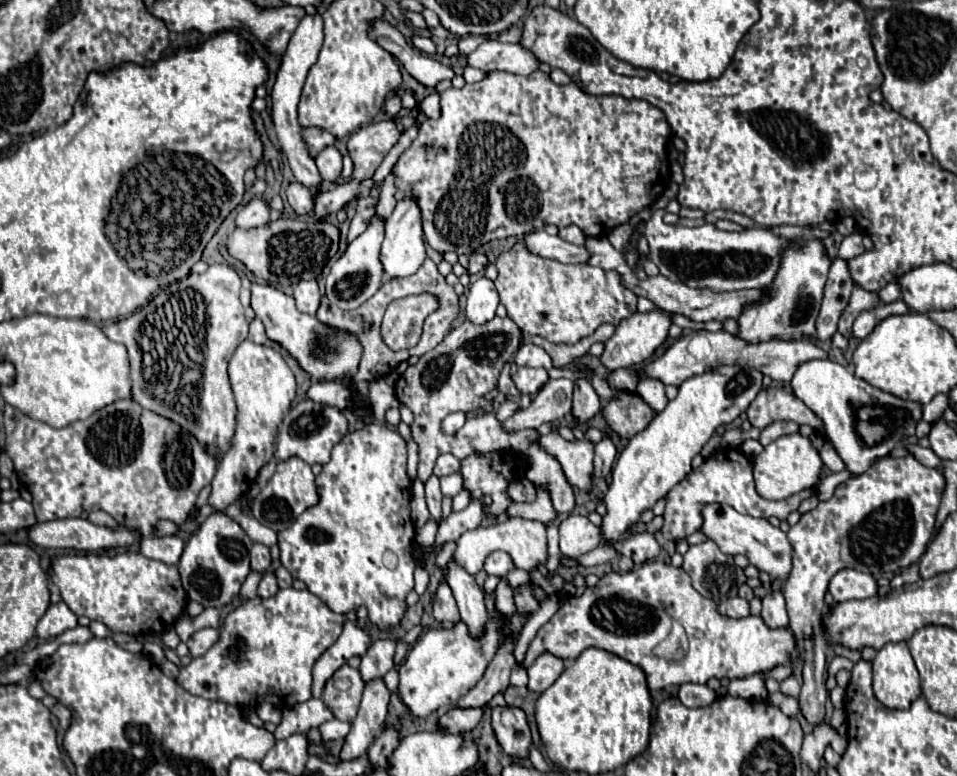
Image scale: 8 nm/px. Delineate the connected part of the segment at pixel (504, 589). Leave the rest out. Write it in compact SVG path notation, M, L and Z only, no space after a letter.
M506 577L500 579L500 583L496 585L494 593L492 593L492 603L494 603L494 609L504 615L504 617L512 617L518 609L516 609L516 603L514 603L514 593L516 589L508 585Z

